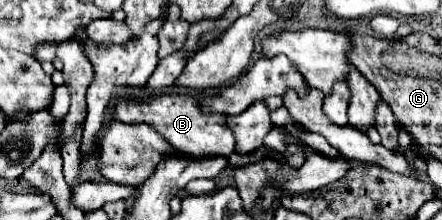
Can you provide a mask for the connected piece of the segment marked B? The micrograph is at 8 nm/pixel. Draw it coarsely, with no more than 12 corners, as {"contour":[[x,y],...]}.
{"contour":[[190,96],[120,102],[116,120],[140,120],[178,152],[222,156],[246,166],[266,146],[238,154],[220,114],[204,114]]}

